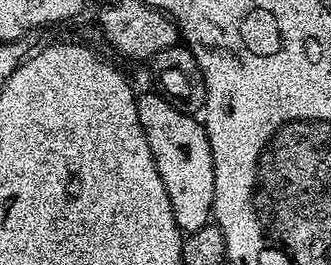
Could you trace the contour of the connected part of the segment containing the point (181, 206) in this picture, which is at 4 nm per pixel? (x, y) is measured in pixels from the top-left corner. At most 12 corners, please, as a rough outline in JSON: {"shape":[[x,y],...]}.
{"shape":[[158,91],[137,118],[180,232],[212,223],[207,129]]}

